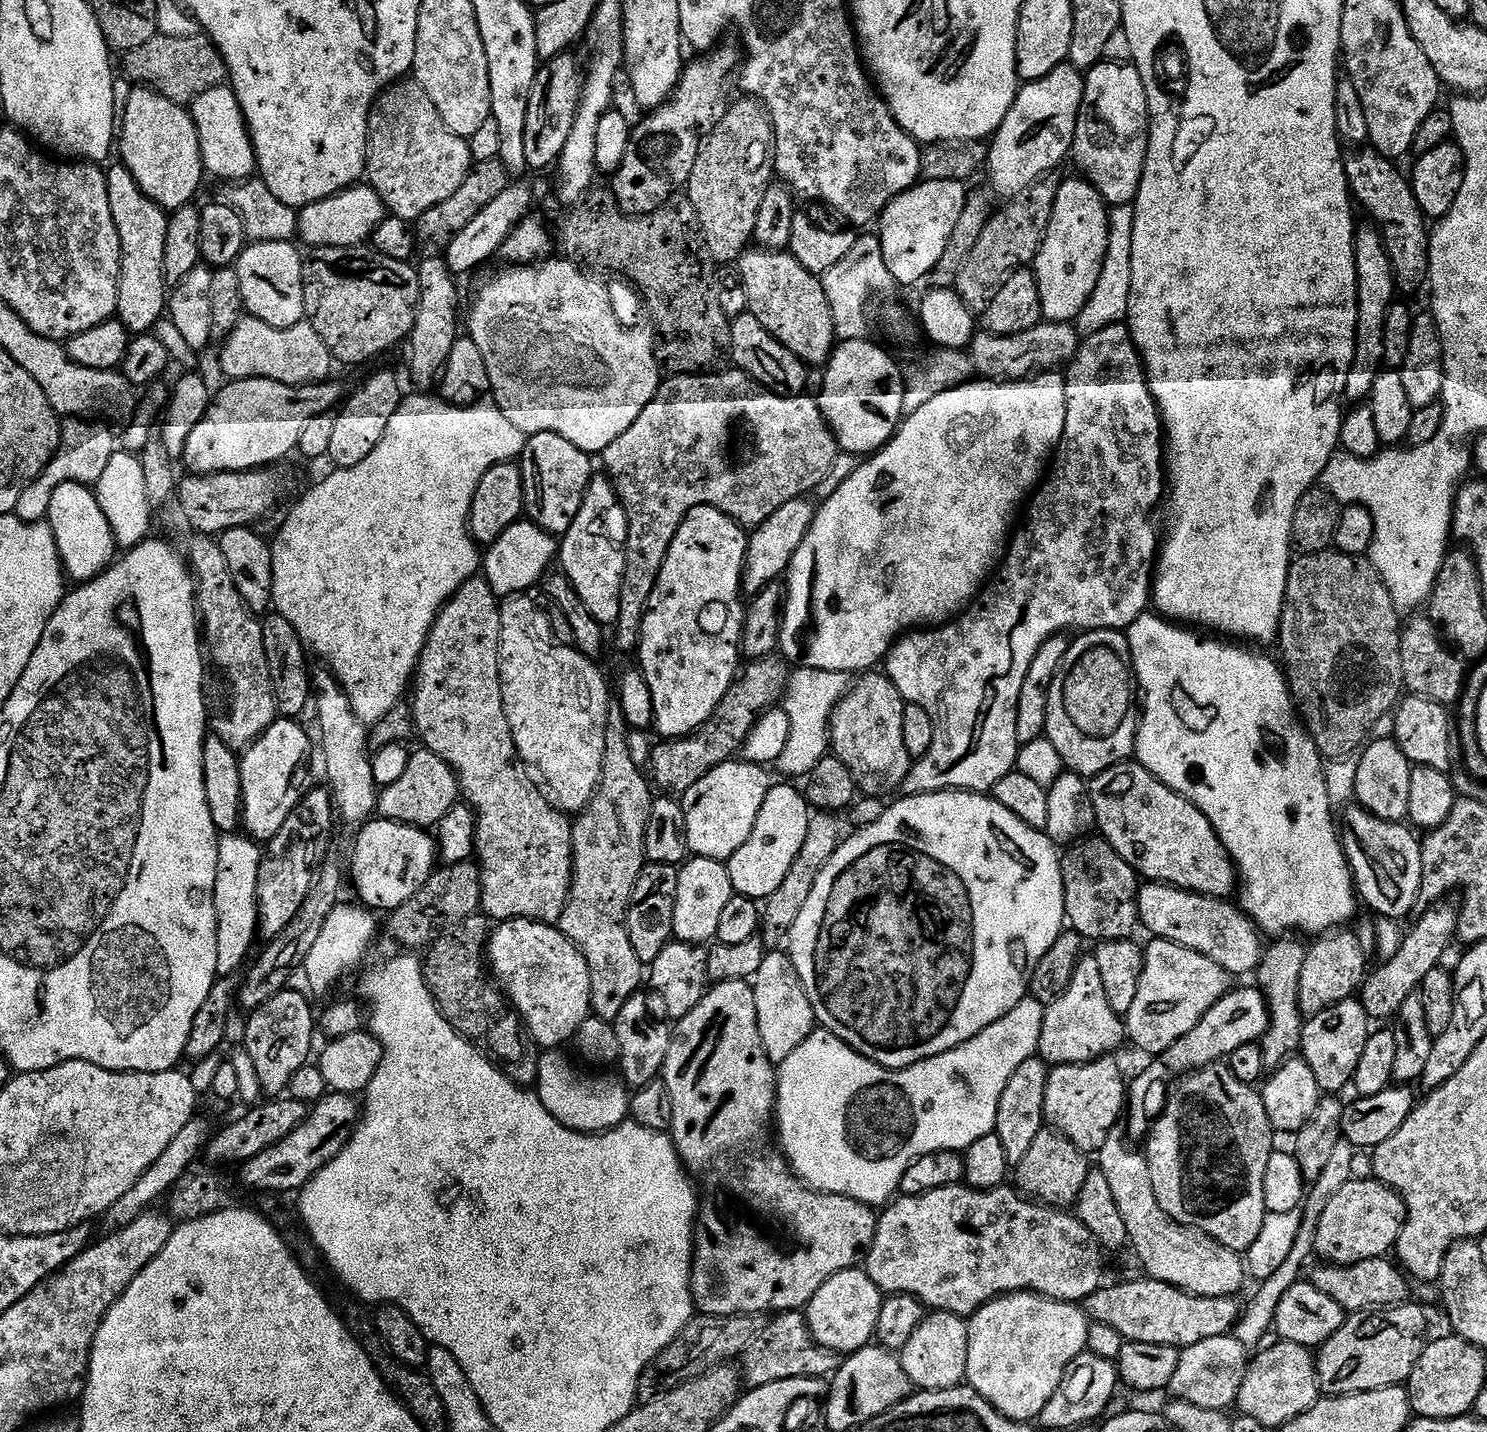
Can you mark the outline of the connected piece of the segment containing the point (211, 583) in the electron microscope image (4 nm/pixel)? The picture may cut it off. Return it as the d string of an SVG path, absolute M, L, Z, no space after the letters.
M188 534L182 552L196 581L196 610L207 655L210 660L212 655L213 662L228 675L228 688L234 696L229 712L217 720L215 717L210 728L226 746L247 750L278 718L274 682L270 682L266 645L262 642L264 625L261 617L246 606L238 586L234 586L234 574L230 574L226 554L222 554L213 537Z

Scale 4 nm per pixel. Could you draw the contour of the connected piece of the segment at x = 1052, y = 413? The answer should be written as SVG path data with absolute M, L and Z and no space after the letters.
M1056 370L1011 382L981 379L980 384L976 383L969 382L946 390L946 394L930 398L930 402L926 402L926 406L921 406L917 412L907 413L895 436L879 452L869 455L858 466L858 470L854 470L854 474L850 474L850 478L846 478L846 482L842 482L842 486L838 486L838 490L834 490L834 494L830 494L830 498L819 505L814 522L806 538L802 540L802 546L798 546L798 554L794 554L786 573L786 599L782 605L778 645L785 660L796 666L817 668L823 672L867 673L875 669L872 667L879 660L881 663L887 657L888 651L901 639L902 634L923 629L925 626L943 626L955 620L975 601L994 570L1000 567L1004 553L1008 551L1018 513L1033 489L1041 483L1046 465L1053 459L1055 450L1060 445L1062 430L1066 426L1068 384Z

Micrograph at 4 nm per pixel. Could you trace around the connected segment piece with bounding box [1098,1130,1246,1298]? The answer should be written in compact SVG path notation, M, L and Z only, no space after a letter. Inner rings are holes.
M1117 1130L1106 1138L1106 1142L1098 1153L1098 1171L1106 1174L1110 1191L1114 1194L1114 1203L1126 1222L1128 1244L1134 1246L1144 1240L1136 1248L1136 1256L1145 1268L1147 1275L1153 1280L1161 1280L1183 1292L1206 1298L1235 1297L1236 1291L1246 1281L1246 1265L1241 1253L1221 1248L1214 1238L1201 1238L1198 1230L1182 1226L1174 1222L1158 1206L1158 1198L1154 1198L1154 1186L1150 1186L1150 1170L1148 1158L1143 1151L1135 1152L1131 1148L1129 1137ZM1222 1259L1228 1264L1219 1264Z

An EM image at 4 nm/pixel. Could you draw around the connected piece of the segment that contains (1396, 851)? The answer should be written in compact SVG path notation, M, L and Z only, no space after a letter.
M1356 806L1352 812L1352 848L1350 844L1350 863L1352 866L1352 878L1359 899L1364 900L1376 911L1377 917L1403 921L1403 916L1412 912L1412 907L1417 907L1420 899L1420 887L1422 886L1422 854L1420 853L1421 841L1416 840L1417 833L1411 827L1400 822L1383 820L1374 814L1370 814L1365 808Z

